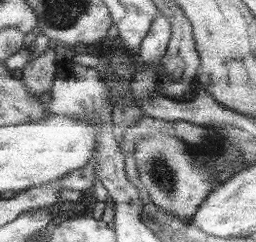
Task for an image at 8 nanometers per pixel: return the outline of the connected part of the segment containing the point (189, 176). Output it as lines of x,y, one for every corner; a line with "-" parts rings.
166,130
154,132
137,144
134,157
140,180
152,203
158,207
159,214
166,219
179,217
189,220
216,187
205,162
188,154
187,146

